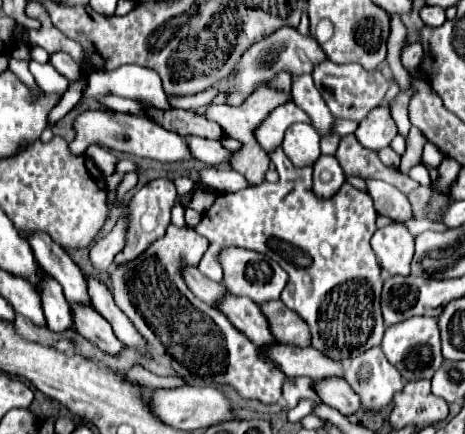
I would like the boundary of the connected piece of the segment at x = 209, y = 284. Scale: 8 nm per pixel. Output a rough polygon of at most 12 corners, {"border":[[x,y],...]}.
{"border":[[184,265],[182,277],[198,299],[216,305],[226,293],[198,271]]}

